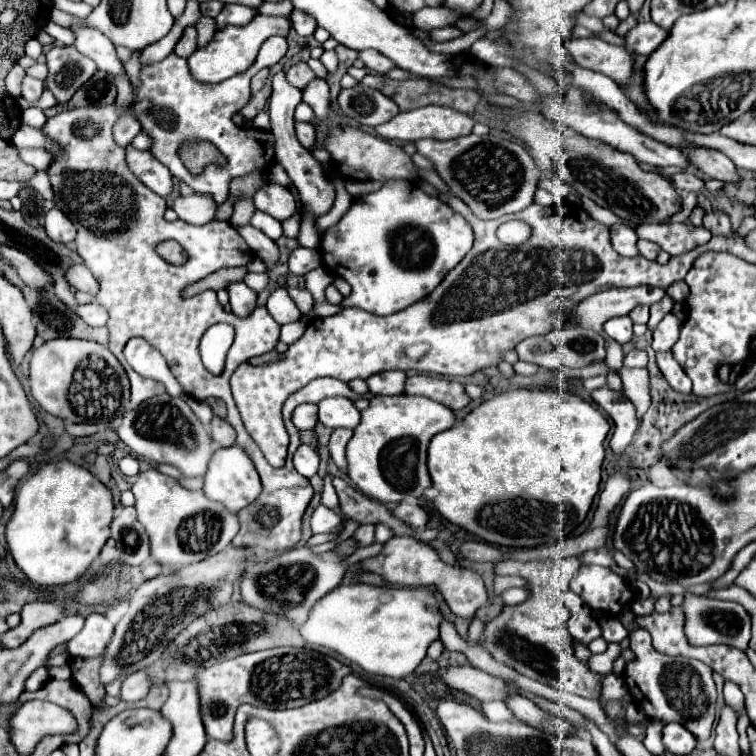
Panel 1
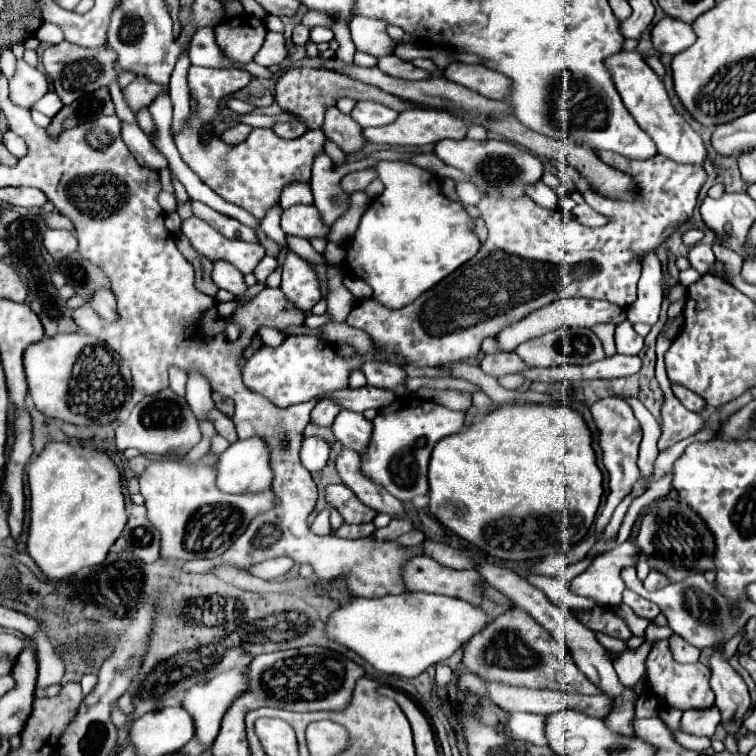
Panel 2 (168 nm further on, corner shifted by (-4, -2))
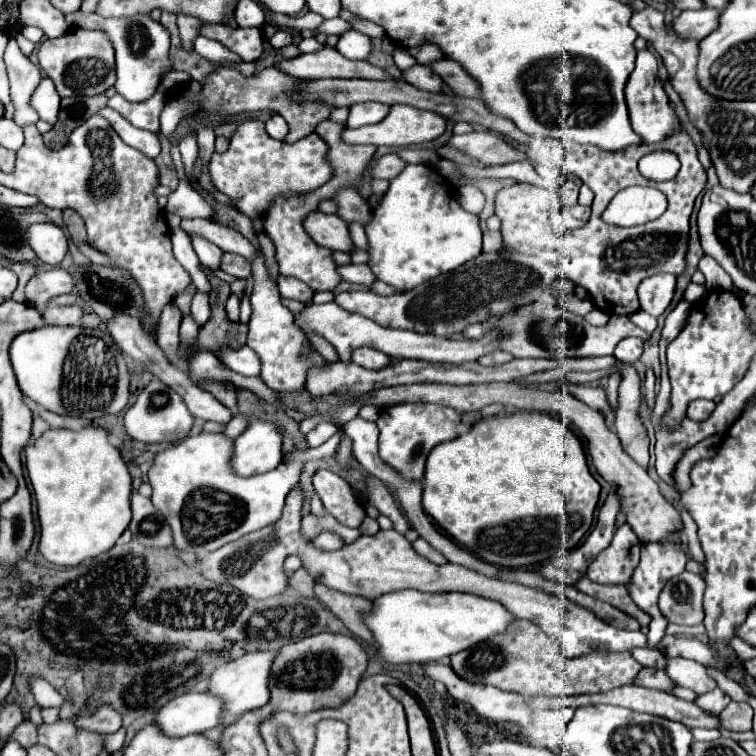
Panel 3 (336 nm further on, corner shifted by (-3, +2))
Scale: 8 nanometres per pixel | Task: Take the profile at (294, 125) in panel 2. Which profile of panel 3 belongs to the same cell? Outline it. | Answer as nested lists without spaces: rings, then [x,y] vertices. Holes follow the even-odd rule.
[[[273,115],[273,117],[267,119],[265,129],[267,129],[269,137],[273,137],[273,139],[283,139],[285,133],[287,133],[287,123],[285,123],[285,119],[283,119],[281,115]]]

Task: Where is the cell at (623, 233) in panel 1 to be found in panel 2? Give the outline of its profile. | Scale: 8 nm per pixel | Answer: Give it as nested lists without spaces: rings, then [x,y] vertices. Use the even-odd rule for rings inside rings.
[[[654,253],[642,255],[642,277],[638,281],[638,297],[628,307],[628,321],[630,323],[648,323],[654,325],[658,321],[660,305],[664,301],[662,291],[662,265]]]

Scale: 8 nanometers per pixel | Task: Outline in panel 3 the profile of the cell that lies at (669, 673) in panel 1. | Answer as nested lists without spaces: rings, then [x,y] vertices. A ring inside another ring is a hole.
[[[673,657],[669,659],[669,665],[667,665],[667,675],[681,687],[689,687],[693,689],[695,693],[707,693],[711,689],[717,687],[715,679],[711,679],[707,675],[707,669],[695,661],[687,661],[687,659],[681,659],[681,657]]]

